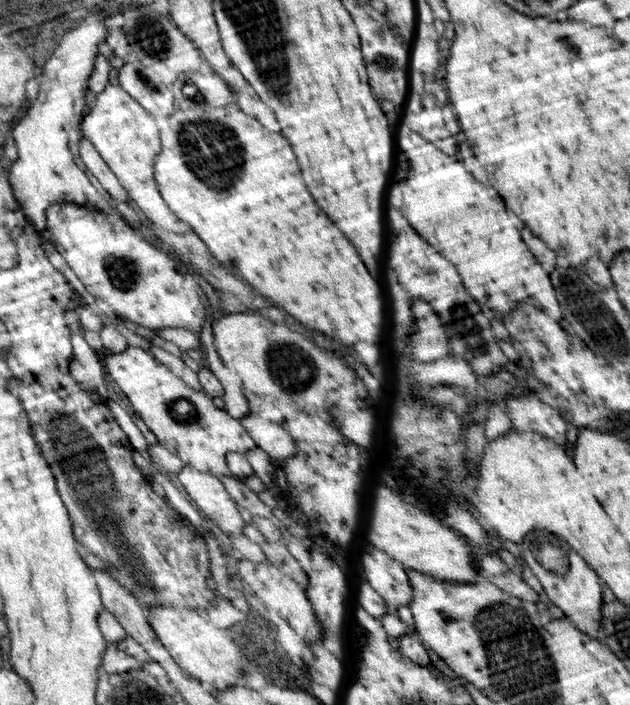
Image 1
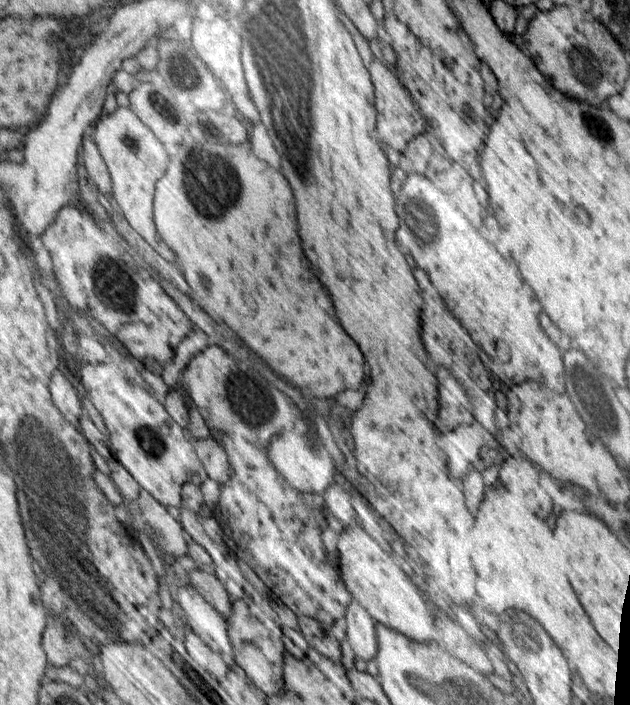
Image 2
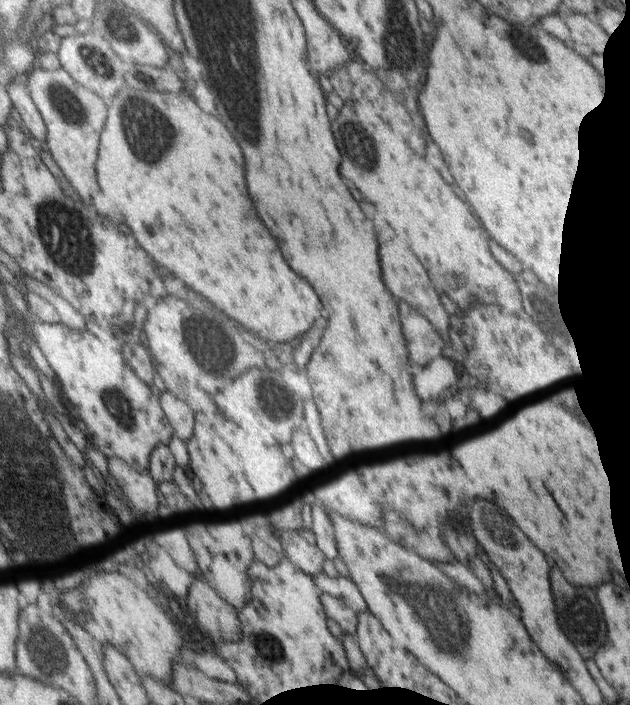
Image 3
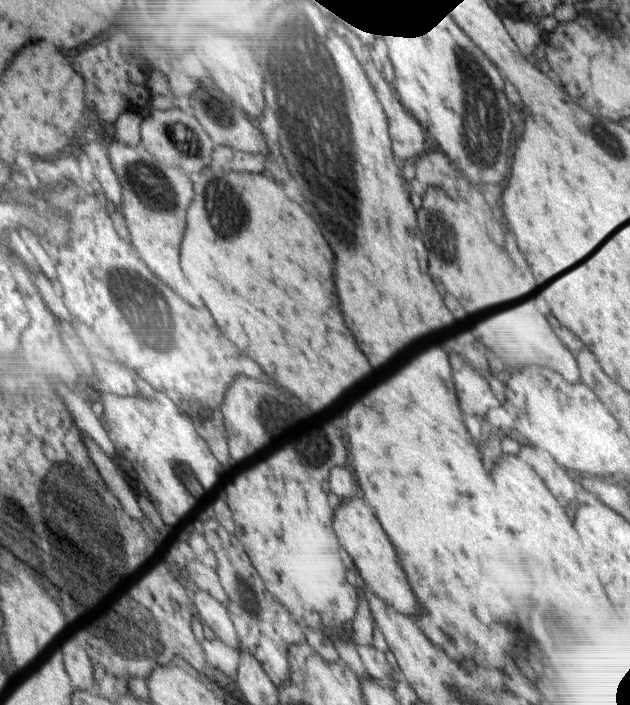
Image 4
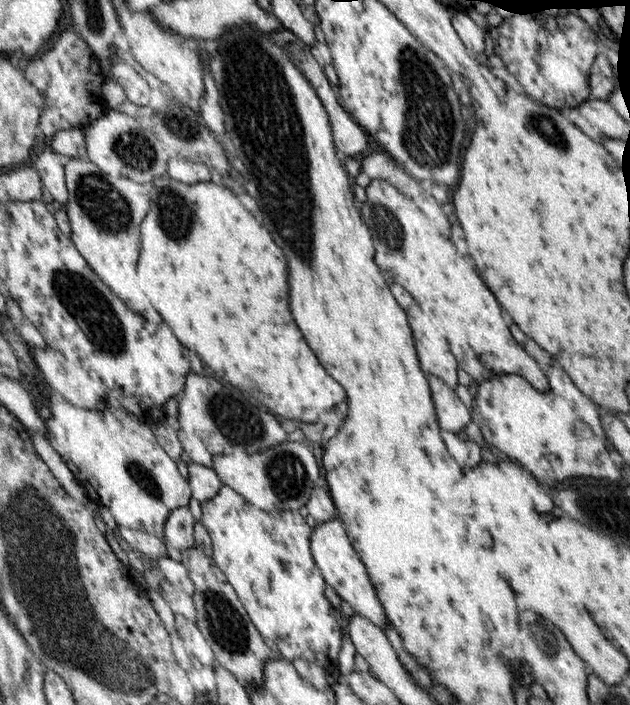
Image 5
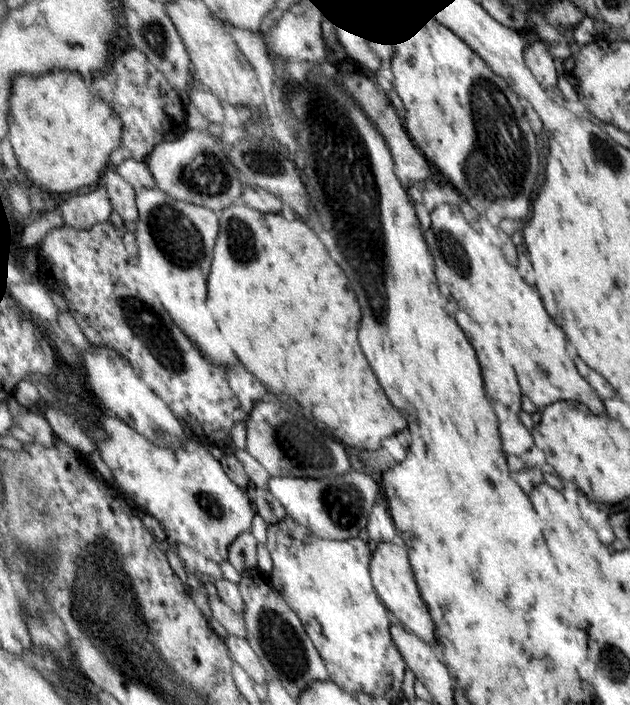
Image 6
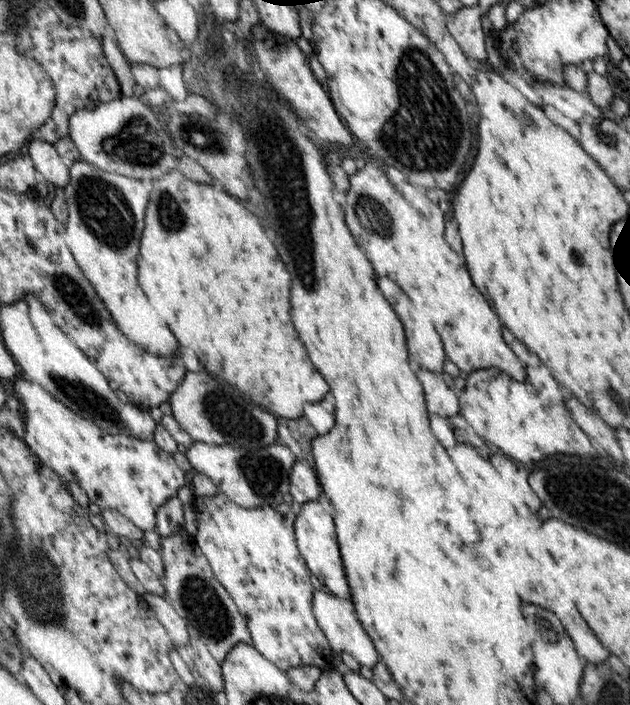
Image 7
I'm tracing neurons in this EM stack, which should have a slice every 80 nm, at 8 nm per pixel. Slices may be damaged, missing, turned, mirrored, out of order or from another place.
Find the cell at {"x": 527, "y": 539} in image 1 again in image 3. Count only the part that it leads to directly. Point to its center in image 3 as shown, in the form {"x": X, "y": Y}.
{"x": 523, "y": 567}

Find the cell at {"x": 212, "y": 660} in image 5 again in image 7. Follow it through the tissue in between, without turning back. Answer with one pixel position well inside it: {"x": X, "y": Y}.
{"x": 177, "y": 627}

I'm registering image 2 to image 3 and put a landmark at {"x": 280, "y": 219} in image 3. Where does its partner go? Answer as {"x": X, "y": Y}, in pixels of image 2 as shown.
{"x": 336, "y": 285}

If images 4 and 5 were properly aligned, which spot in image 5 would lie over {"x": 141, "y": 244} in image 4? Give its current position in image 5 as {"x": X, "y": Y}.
{"x": 89, "y": 249}

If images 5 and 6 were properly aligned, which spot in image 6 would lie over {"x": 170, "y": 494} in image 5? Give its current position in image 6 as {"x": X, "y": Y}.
{"x": 232, "y": 517}

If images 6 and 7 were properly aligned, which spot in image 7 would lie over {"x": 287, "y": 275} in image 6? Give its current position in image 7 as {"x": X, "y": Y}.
{"x": 211, "y": 242}

